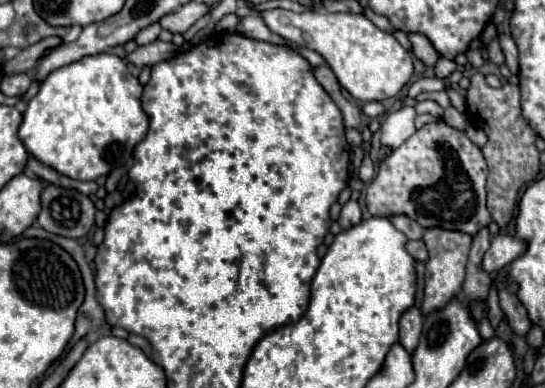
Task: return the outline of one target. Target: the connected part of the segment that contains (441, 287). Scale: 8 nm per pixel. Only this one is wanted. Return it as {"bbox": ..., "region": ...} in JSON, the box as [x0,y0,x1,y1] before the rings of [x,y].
{"bbox":[422,228,472,314],"region":[[[428,228],[424,232],[424,242],[428,246],[430,260],[426,264],[426,276],[424,276],[426,288],[424,288],[422,312],[428,314],[428,312],[438,310],[444,304],[448,304],[448,300],[462,290],[468,252],[470,252],[470,246],[472,246],[472,236],[468,236],[464,232],[448,232],[448,230],[442,230],[442,228]]]}

